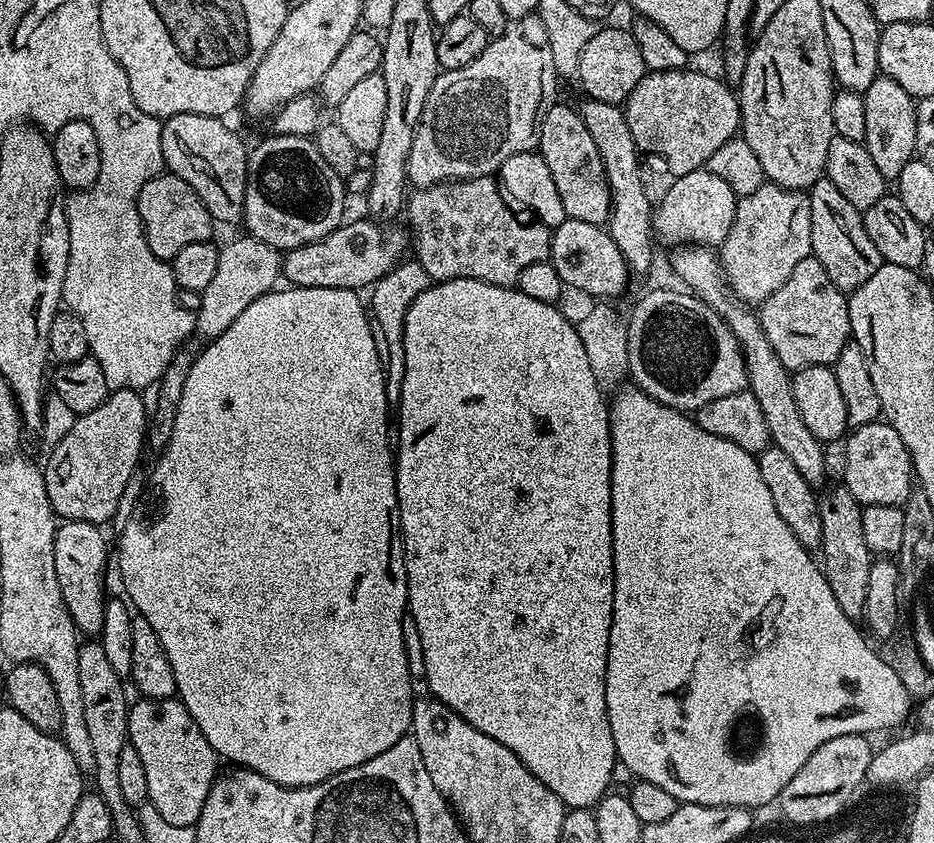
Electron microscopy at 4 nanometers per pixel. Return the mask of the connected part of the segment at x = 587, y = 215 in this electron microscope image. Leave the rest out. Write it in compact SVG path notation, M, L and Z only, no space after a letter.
M555 104L540 118L540 157L544 159L546 166L550 166L550 174L554 174L554 186L558 186L558 194L562 197L562 206L568 219L607 225L608 217L612 215L612 195L598 146L594 146L594 138L590 138L590 130L586 130L586 122L582 122L575 107Z

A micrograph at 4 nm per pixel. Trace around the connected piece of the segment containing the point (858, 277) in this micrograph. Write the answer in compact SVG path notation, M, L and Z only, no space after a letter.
M827 178L814 182L810 189L808 198L810 202L810 234L812 235L812 255L822 267L826 274L830 274L830 282L838 286L845 294L851 294L874 270L881 266L878 246L870 242L870 234L866 234L866 226L861 209L850 206L846 198Z

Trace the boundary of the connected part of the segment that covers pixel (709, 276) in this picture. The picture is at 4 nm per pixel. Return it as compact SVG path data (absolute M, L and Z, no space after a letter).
M692 246L677 252L680 253L673 258L672 268L681 280L679 283L692 295L710 305L728 323L734 338L738 338L748 371L747 391L752 392L754 398L758 398L762 414L766 414L771 443L794 461L795 468L801 472L802 478L806 478L810 487L823 489L824 479L828 476L828 460L824 457L825 445L814 434L810 434L810 426L802 422L802 414L798 414L798 402L794 402L790 369L778 362L774 346L766 342L759 315L743 300L737 300L732 295L732 289L728 287L728 282L724 278L724 269L720 267L717 253L711 247Z

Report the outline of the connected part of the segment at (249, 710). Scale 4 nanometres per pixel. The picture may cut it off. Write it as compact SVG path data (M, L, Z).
M291 286L282 288L267 292L265 296L250 302L250 306L246 306L246 310L242 310L242 314L238 314L238 318L230 322L230 326L226 326L224 333L217 336L215 340L205 343L204 353L193 359L174 414L172 436L168 440L167 447L163 449L164 457L157 462L156 469L152 472L152 485L149 486L148 497L144 500L144 512L130 517L124 524L124 533L120 536L118 564L128 564L128 580L122 585L123 591L128 592L127 599L131 607L139 616L146 618L150 626L154 626L154 634L158 634L158 642L162 642L162 650L166 650L166 658L170 658L170 666L174 670L176 696L186 706L190 718L198 722L198 730L202 730L206 742L210 742L217 757L224 759L225 756L229 760L227 762L229 765L249 768L252 772L270 778L270 782L278 782L287 788L309 788L334 774L345 772L354 766L362 766L362 762L370 762L370 758L378 758L382 750L390 750L394 742L409 735L414 695L412 696L412 672L408 669L408 648L404 645L408 579L404 569L404 536L400 533L400 511L396 497L394 448L390 443L390 436L388 440L390 429L382 348L378 343L369 309L365 301L364 304L360 301L361 293L355 288L293 288Z

